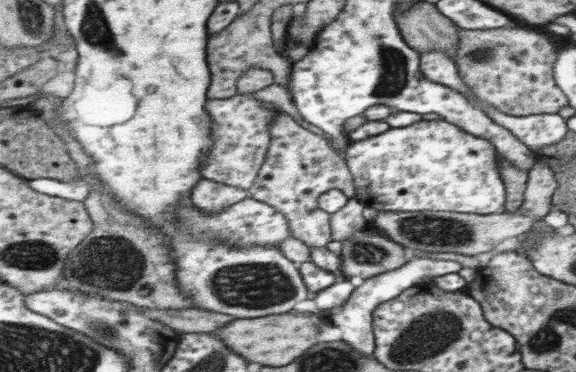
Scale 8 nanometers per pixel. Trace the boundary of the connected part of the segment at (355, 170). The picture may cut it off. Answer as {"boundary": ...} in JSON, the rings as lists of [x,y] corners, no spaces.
{"boundary":[[[422,119],[409,127],[393,128],[375,137],[349,142],[343,158],[354,181],[354,197],[376,212],[504,213],[506,188],[500,176],[499,156],[494,145],[443,119]]]}

